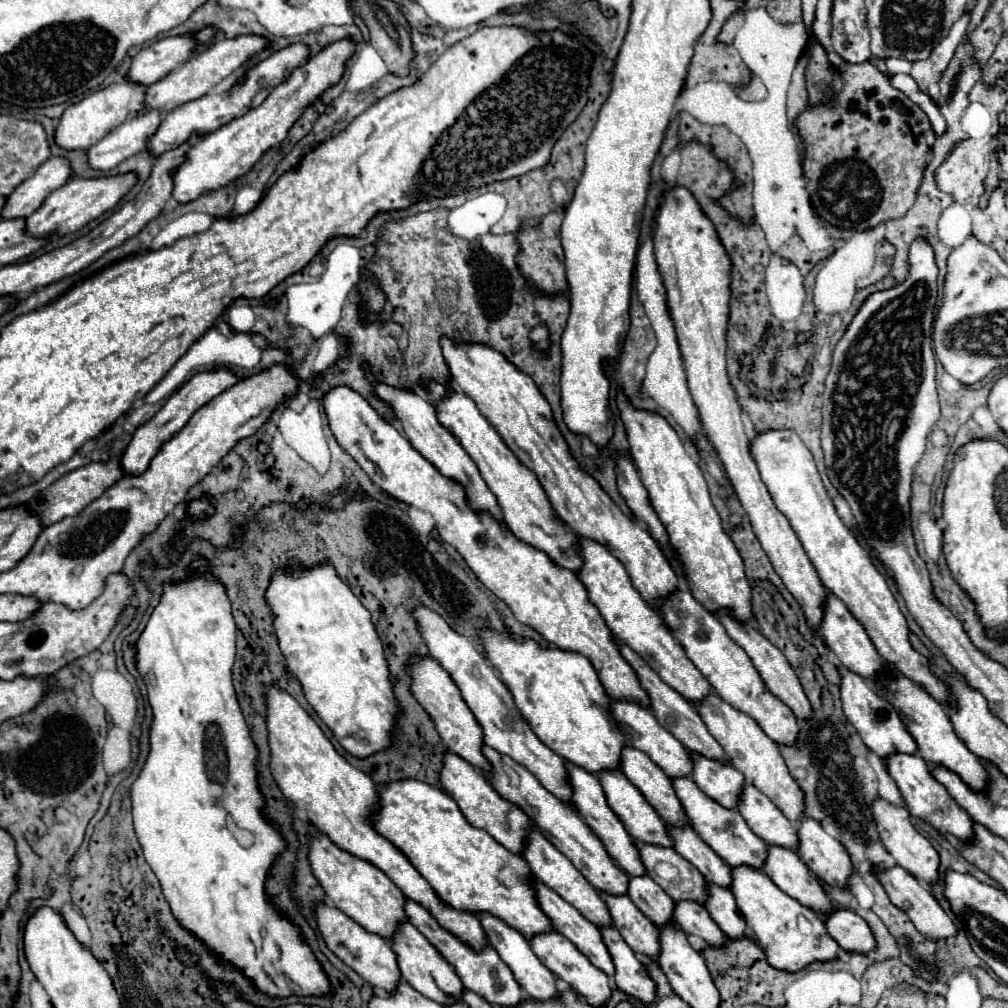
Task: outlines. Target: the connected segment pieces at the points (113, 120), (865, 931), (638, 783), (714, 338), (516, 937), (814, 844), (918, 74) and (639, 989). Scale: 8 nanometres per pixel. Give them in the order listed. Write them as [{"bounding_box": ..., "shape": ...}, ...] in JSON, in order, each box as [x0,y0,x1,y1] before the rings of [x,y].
[{"bounding_box":[54,80,144,150],"shape":[[[124,80],[120,84],[110,84],[108,88],[86,96],[84,100],[64,110],[54,132],[54,142],[64,150],[88,150],[90,146],[94,146],[94,142],[98,142],[108,132],[118,128],[130,114],[142,110],[142,94],[144,94],[144,86]]]},{"bounding_box":[824,908,874,954],"shape":[[[832,908],[824,916],[824,924],[828,928],[828,934],[846,952],[866,954],[874,950],[874,934],[870,934],[870,928],[856,912],[846,908]]]},{"bounding_box":[620,746,688,826],"shape":[[[624,746],[620,754],[620,770],[666,822],[678,822],[678,826],[688,822],[686,814],[682,814],[682,806],[674,794],[670,778],[642,750]]]},{"bounding_box":[652,186,826,626],"shape":[[[672,186],[668,190],[664,190],[664,202],[658,208],[658,214],[654,216],[654,224],[656,230],[652,232],[652,242],[654,242],[654,256],[656,256],[656,264],[658,270],[662,274],[664,286],[666,286],[666,298],[668,298],[668,308],[670,308],[670,316],[674,322],[674,330],[678,336],[678,344],[680,344],[680,352],[682,352],[682,360],[684,360],[684,370],[686,370],[686,378],[688,378],[688,388],[692,394],[692,400],[698,408],[698,416],[700,422],[706,430],[706,438],[712,444],[714,452],[718,454],[720,462],[724,464],[724,470],[728,474],[730,484],[734,486],[734,492],[744,508],[744,512],[750,518],[750,524],[762,544],[762,548],[766,550],[776,574],[782,578],[784,586],[792,592],[792,596],[798,600],[798,604],[802,606],[802,610],[806,610],[806,618],[810,618],[810,626],[818,626],[818,598],[822,598],[822,594],[826,594],[826,588],[822,586],[812,562],[808,560],[798,536],[794,534],[790,522],[786,520],[786,516],[776,508],[770,492],[766,490],[766,484],[762,482],[756,462],[750,456],[750,440],[744,434],[744,424],[742,424],[742,408],[736,402],[734,390],[730,388],[730,380],[726,374],[726,330],[728,330],[728,316],[730,316],[730,282],[732,282],[732,260],[726,252],[726,248],[722,246],[718,232],[714,228],[714,224],[710,222],[710,218],[702,212],[698,200],[694,198],[694,194],[684,188],[684,186]]]},{"bounding_box":[476,912,558,998],"shape":[[[478,912],[476,916],[480,918],[480,924],[482,924],[482,928],[484,928],[486,936],[488,936],[488,942],[496,948],[496,952],[500,954],[500,958],[508,964],[508,968],[512,970],[516,982],[528,992],[528,996],[532,996],[532,998],[554,998],[554,994],[558,994],[556,984],[554,984],[554,976],[536,958],[536,954],[532,952],[532,948],[526,942],[526,938],[518,930],[514,930],[512,926],[508,926],[504,920],[500,920],[500,918],[496,918],[496,916],[488,914],[488,912]]]},{"bounding_box":[798,816,852,888],"shape":[[[802,816],[798,820],[798,848],[800,860],[826,884],[844,888],[852,870],[850,856],[844,846],[824,832],[820,822]]]},{"bounding_box":[910,14,970,92],"shape":[[[970,14],[962,16],[958,22],[954,22],[950,34],[934,48],[934,52],[932,52],[932,56],[928,60],[924,60],[924,62],[922,60],[912,62],[910,76],[916,80],[916,84],[918,84],[918,88],[922,92],[928,92],[930,86],[934,86],[934,84],[940,82],[940,78],[942,78],[948,62],[954,56],[956,46],[962,42],[962,38],[966,34],[968,22],[970,22]]]},{"bounding_box":[600,926,656,1004],"shape":[[[604,926],[600,928],[600,932],[616,968],[614,974],[616,986],[628,996],[634,996],[644,1004],[650,1004],[656,998],[656,984],[648,976],[644,964],[634,956],[630,946],[626,946],[616,928]]]}]

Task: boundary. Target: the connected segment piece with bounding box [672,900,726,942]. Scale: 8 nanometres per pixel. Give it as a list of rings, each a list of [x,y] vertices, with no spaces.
[[[692,900],[676,902],[672,920],[686,934],[696,934],[696,936],[704,938],[706,942],[722,942],[722,938],[726,938],[726,934],[722,934],[722,930],[718,930],[718,926],[710,918],[710,914],[706,914],[706,908],[698,902],[692,902]]]

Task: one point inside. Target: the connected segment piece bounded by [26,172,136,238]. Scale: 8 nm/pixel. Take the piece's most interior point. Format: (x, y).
(80, 200)

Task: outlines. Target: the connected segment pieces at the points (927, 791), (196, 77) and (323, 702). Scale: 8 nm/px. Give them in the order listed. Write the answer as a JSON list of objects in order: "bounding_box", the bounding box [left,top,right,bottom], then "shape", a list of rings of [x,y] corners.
[{"bounding_box":[882,752,974,842],"shape":[[[894,752],[894,754],[888,754],[886,758],[882,758],[882,762],[884,762],[888,774],[892,776],[892,780],[896,782],[896,786],[898,786],[902,798],[904,798],[906,810],[912,816],[918,816],[918,818],[926,820],[940,834],[944,834],[944,836],[950,834],[950,836],[954,836],[960,842],[966,842],[966,840],[970,840],[974,836],[974,832],[972,832],[972,818],[966,814],[966,810],[962,810],[950,798],[946,788],[932,776],[932,770],[930,770],[930,766],[926,764],[926,760],[922,756]]]},{"bounding_box":[144,36,266,114],"shape":[[[238,36],[238,38],[218,38],[210,48],[206,48],[204,52],[200,52],[198,56],[190,58],[188,62],[184,62],[182,66],[178,66],[178,70],[172,70],[166,78],[154,82],[152,86],[146,88],[144,94],[144,110],[158,110],[160,114],[166,114],[168,110],[182,106],[190,100],[202,98],[204,94],[208,94],[218,82],[222,82],[224,78],[228,78],[232,72],[240,70],[240,66],[244,64],[244,60],[248,60],[250,56],[258,54],[260,50],[264,50],[266,42],[260,36]]]},{"bounding_box":[264,562,394,758],"shape":[[[322,562],[312,568],[276,568],[270,576],[264,598],[274,614],[274,634],[286,658],[286,666],[298,678],[308,704],[332,730],[334,738],[356,758],[366,758],[374,754],[378,746],[386,746],[386,734],[390,734],[390,722],[394,722],[394,694],[390,694],[390,678],[386,678],[382,644],[378,642],[378,634],[370,622],[370,612],[360,604],[344,580],[340,580],[334,566]]]}]

